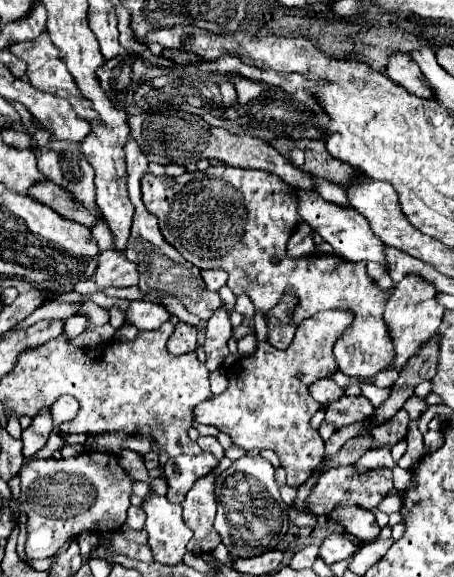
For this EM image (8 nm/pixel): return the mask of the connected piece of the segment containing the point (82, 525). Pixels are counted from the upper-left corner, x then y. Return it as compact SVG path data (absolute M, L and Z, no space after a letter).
M86 451L78 457L72 457L72 459L34 459L30 463L24 463L22 471L20 471L20 503L24 505L26 509L26 515L28 515L28 541L26 541L26 555L30 559L48 559L52 555L58 553L58 549L70 541L70 539L76 539L78 535L82 533L98 533L98 535L106 535L106 533L112 533L112 531L118 531L124 521L126 521L126 511L130 507L130 495L132 495L132 485L134 485L134 479L118 465L118 455L106 455L106 453L98 453L98 451Z

